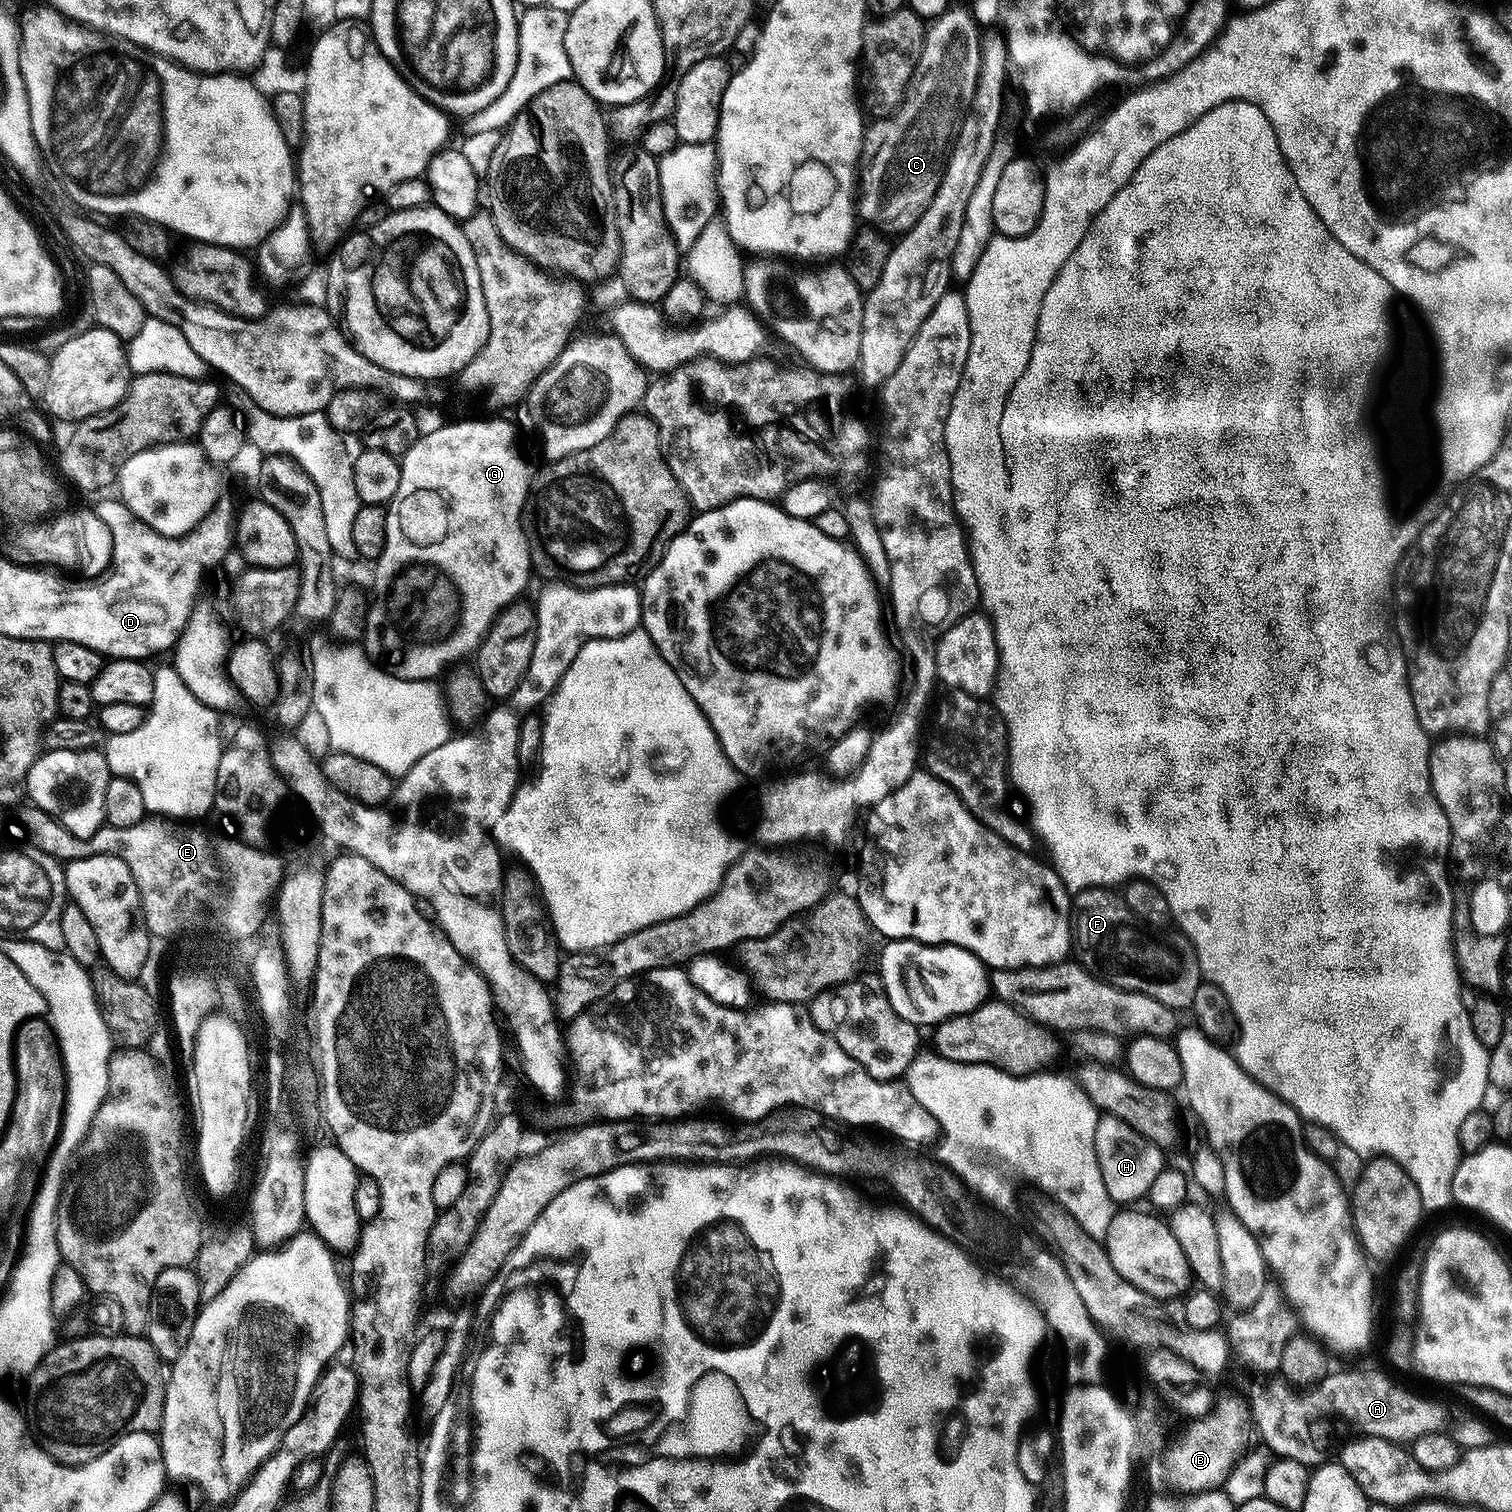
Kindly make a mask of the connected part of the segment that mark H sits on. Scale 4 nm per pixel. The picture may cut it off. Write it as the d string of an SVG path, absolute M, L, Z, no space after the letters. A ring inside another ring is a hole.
M1111 1114L1099 1117L1094 1131L1094 1150L1098 1154L1098 1166L1102 1170L1106 1190L1117 1206L1132 1206L1135 1200L1143 1201L1150 1186L1154 1186L1154 1178L1158 1178L1160 1171L1166 1167L1165 1153L1160 1145L1147 1140L1122 1118Z

